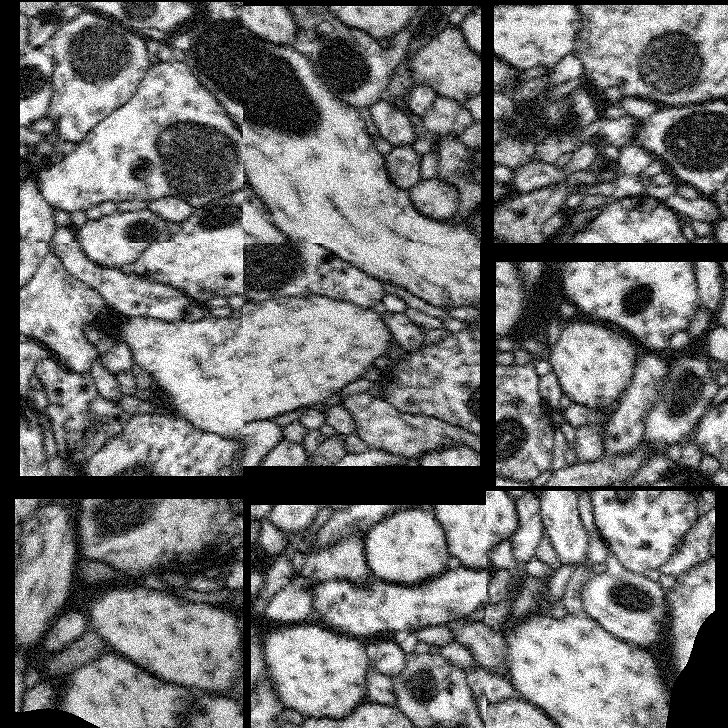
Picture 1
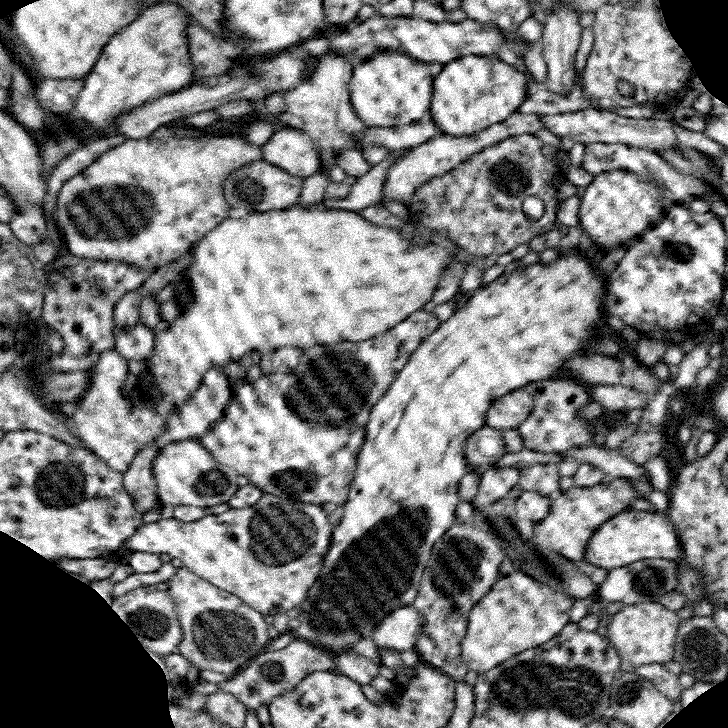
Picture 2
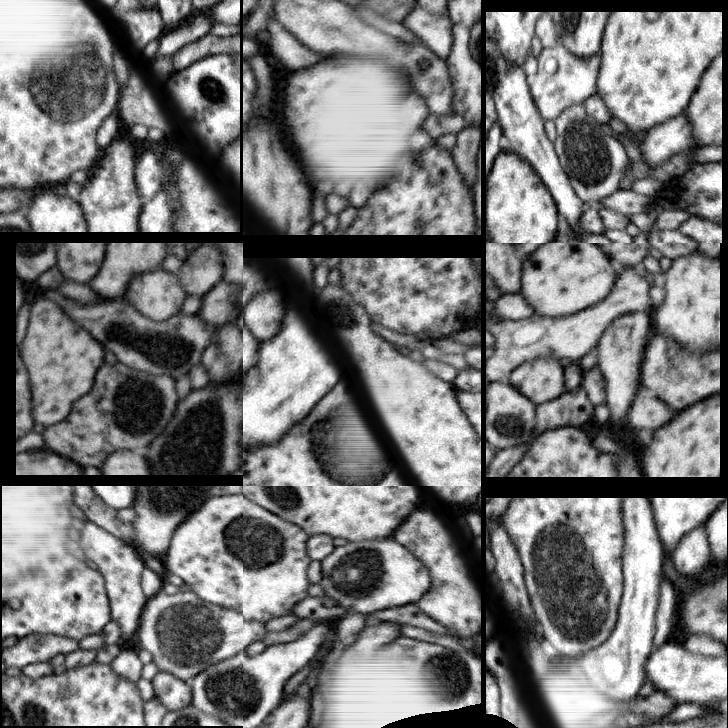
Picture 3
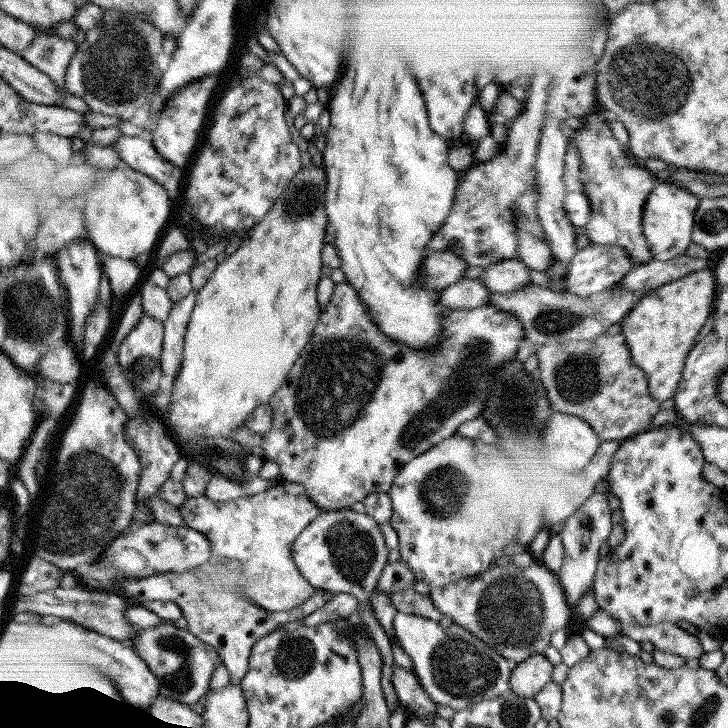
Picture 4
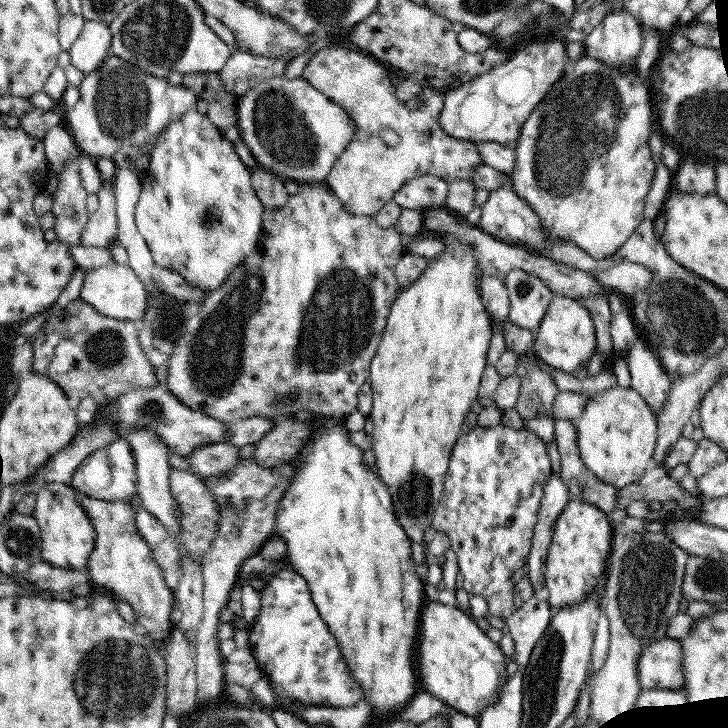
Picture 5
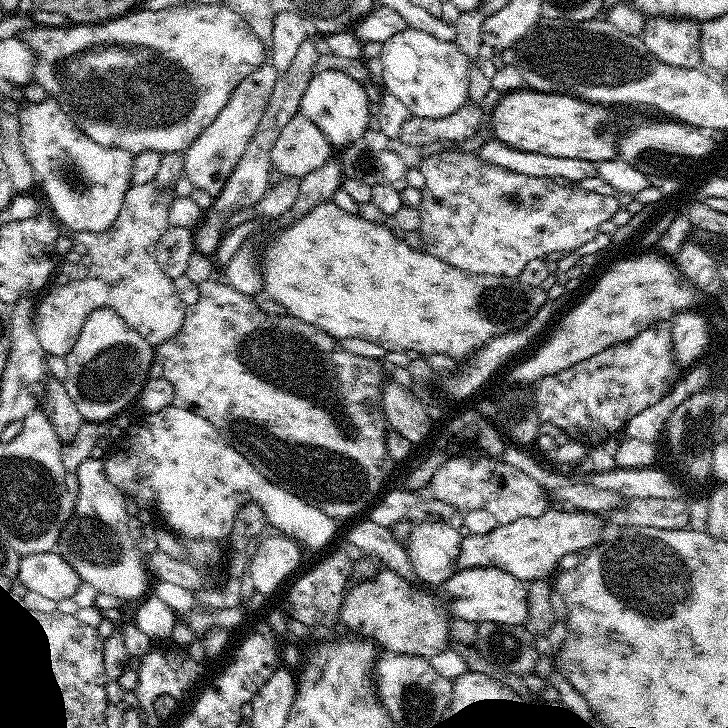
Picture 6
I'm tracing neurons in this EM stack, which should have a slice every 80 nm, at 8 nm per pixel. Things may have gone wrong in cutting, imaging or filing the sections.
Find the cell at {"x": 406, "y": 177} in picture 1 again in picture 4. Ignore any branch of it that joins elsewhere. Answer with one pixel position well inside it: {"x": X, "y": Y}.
{"x": 469, "y": 293}

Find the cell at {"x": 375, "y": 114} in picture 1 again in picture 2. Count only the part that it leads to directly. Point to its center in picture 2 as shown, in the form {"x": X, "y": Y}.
{"x": 493, "y": 484}

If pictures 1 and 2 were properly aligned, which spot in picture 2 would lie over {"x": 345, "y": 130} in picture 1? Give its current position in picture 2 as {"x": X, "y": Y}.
{"x": 440, "y": 507}

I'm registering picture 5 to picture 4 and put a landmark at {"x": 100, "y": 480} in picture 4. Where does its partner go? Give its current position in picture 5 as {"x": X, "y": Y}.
{"x": 548, "y": 167}

